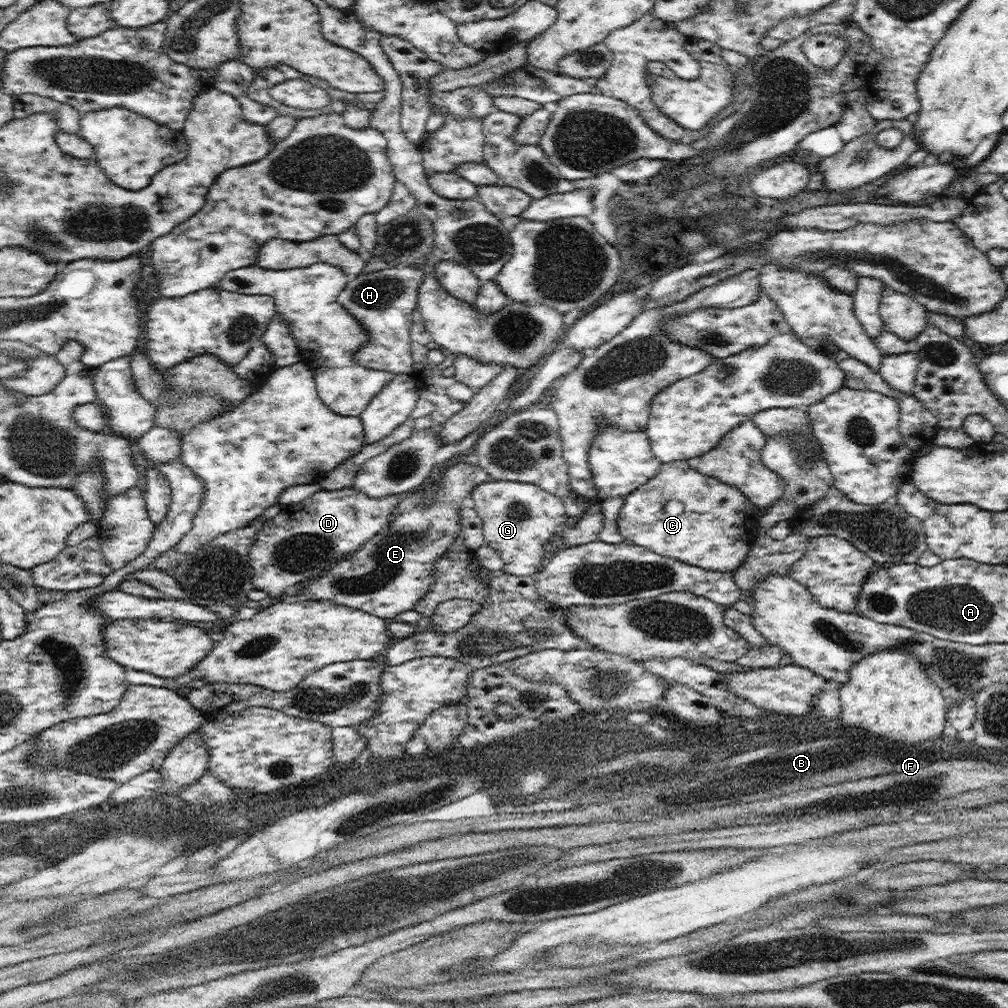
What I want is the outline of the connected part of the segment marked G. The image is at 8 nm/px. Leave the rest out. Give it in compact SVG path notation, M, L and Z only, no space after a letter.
M490 480L476 486L470 497L473 499L473 507L483 524L485 545L494 548L500 554L504 562L502 570L516 576L536 574L541 568L542 560L544 560L544 544L568 526L569 514L566 512L564 501L534 484Z

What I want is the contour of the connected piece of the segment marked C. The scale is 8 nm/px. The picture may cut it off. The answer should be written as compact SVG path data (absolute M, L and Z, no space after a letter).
M688 461L662 463L658 474L648 483L627 494L617 525L626 542L653 550L660 556L675 558L704 570L733 572L748 556L759 532L760 509L732 486L694 470Z

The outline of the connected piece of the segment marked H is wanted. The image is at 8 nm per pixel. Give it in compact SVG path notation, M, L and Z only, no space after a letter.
M390 266L388 269L349 278L337 301L356 320L360 320L370 335L370 340L356 352L356 363L376 371L411 374L415 365L410 350L412 312L417 308L419 288L425 273L425 269L413 266Z

